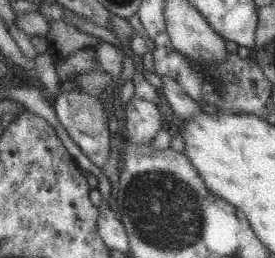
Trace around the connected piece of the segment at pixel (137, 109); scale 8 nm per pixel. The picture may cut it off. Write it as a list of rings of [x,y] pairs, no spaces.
[[[137,95],[124,105],[126,117],[126,140],[132,145],[145,145],[155,137],[163,127],[162,116],[153,102],[146,101]]]

